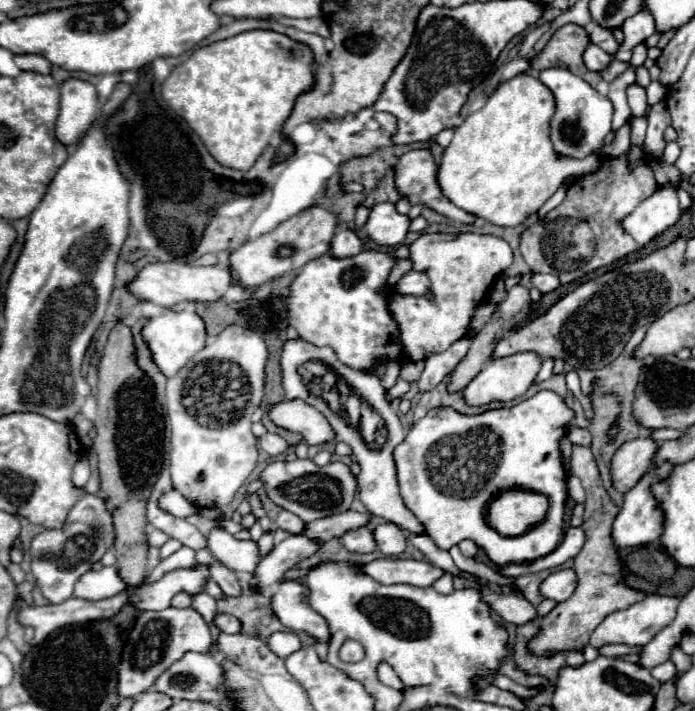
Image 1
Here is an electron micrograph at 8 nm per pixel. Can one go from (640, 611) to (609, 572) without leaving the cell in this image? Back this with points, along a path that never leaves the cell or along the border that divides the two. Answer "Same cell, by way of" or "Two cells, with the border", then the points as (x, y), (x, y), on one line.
Two cells, with the border (589, 645), (594, 629), (609, 614), (613, 614), (617, 610), (624, 610), (631, 606), (631, 604), (644, 600), (647, 598), (648, 593)

